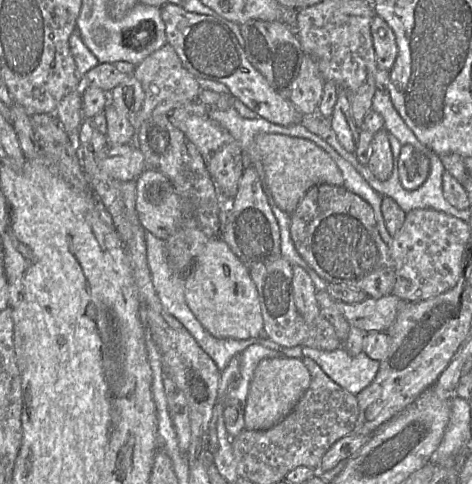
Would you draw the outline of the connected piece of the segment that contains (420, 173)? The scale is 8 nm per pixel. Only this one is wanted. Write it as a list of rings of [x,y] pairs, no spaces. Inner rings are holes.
[[[402,145],[398,160],[399,179],[404,189],[418,189],[428,178],[430,160],[425,151],[412,145]]]

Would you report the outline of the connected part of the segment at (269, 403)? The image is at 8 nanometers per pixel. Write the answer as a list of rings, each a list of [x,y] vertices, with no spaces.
[[[264,359],[256,367],[246,401],[244,423],[247,430],[267,430],[284,419],[309,387],[310,372],[301,359]]]

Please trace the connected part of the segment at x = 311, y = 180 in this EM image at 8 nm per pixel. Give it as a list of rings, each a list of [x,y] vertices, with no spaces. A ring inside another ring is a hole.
[[[259,134],[256,145],[264,166],[268,189],[275,204],[292,215],[305,193],[313,186],[343,186],[343,177],[332,158],[313,142],[279,134]]]

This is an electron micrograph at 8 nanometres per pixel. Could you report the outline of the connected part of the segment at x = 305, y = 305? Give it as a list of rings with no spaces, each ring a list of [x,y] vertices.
[[[292,266],[292,287],[298,312],[306,322],[313,323],[321,315],[316,289],[308,273],[300,266]]]

